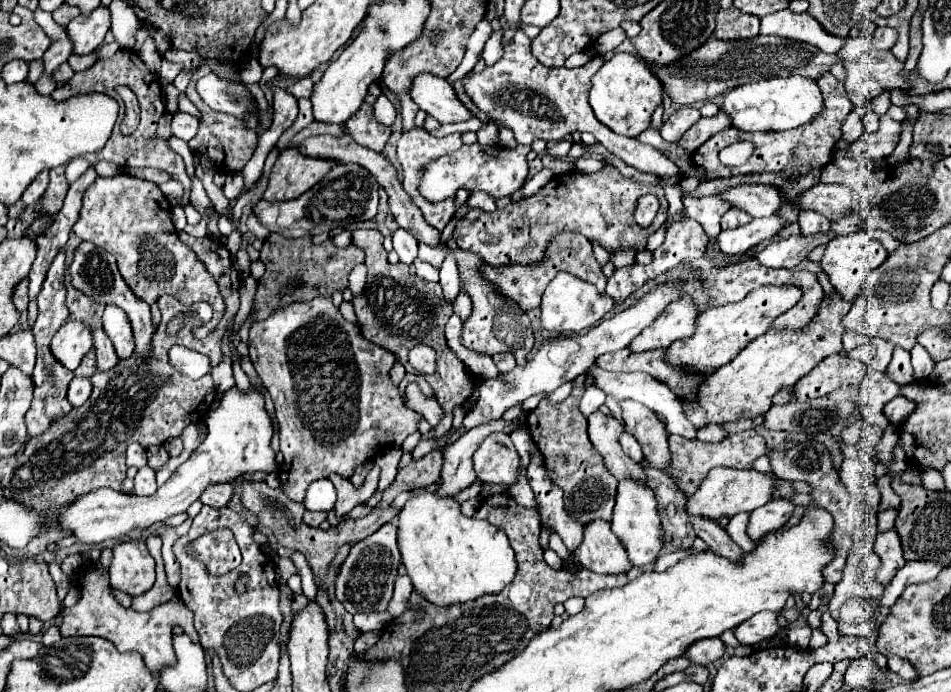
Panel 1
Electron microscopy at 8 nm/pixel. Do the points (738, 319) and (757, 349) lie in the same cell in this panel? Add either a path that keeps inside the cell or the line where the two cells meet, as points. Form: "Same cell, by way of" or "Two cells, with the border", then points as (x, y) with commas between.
Two cells, with the border (705, 375), (713, 374), (718, 368), (734, 360), (752, 340), (762, 336), (762, 334), (765, 334), (770, 329)

